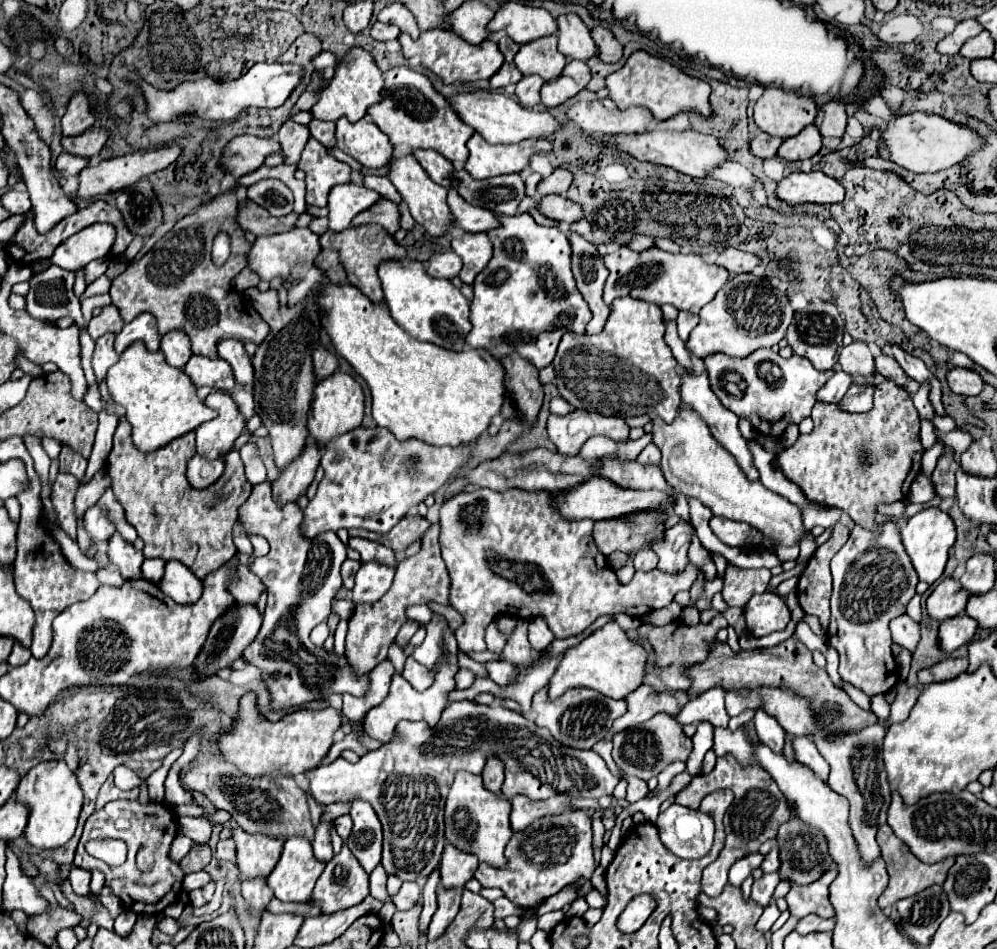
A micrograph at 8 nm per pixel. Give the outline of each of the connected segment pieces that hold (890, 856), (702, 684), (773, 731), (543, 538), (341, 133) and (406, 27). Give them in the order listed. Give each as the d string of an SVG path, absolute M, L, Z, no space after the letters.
M881 825L879 827L877 843L881 847L881 855L883 855L883 861L887 865L887 875L889 875L889 885L879 897L879 907L881 909L885 909L889 905L895 905L899 899L911 897L911 895L915 895L915 893L919 893L919 891L923 891L923 889L927 889L931 885L943 885L943 879L947 877L947 871L953 865L953 857L951 859L943 859L943 861L935 863L935 865L921 863L915 855L911 855L909 847L895 837L895 833L891 831L889 825Z
M793 635L789 639L785 639L783 643L769 647L769 649L755 649L755 651L739 651L733 653L729 649L727 643L713 643L713 649L707 657L705 663L693 665L689 669L691 675L691 689L689 691L707 691L711 687L789 687L791 691L799 693L799 695L807 695L811 699L811 707L817 713L817 719L829 729L835 731L835 735L841 733L849 733L849 731L857 731L861 727L873 725L877 723L875 713L871 711L863 711L861 707L857 707L849 695L837 687L833 687L833 683L829 681L827 673L823 669L819 669L813 659L811 659L811 651Z
M755 711L755 729L757 729L757 735L759 735L759 741L767 747L771 747L771 751L777 751L781 753L783 751L783 737L785 737L785 731L783 727L777 723L777 719L769 717L765 711Z
M477 489L473 493L459 493L445 501L441 507L441 555L451 577L449 605L461 613L463 623L457 627L455 637L461 651L483 651L485 627L501 613L515 619L545 617L549 629L557 639L583 633L597 617L607 613L627 613L631 617L643 617L649 611L667 607L677 591L689 591L699 569L689 563L679 575L669 575L659 569L649 573L637 571L631 583L619 583L615 571L609 567L607 559L593 543L593 523L595 521L569 521L559 515L553 503L555 493L547 491L491 491Z
M339 119L337 147L369 169L385 167L393 159L391 141L375 123L369 123L367 119L361 119L357 123Z
M391 3L387 5L379 17L377 17L381 23L391 23L391 25L397 25L403 33L409 33L411 39L417 39L419 37L419 27L417 27L417 21L413 17L413 13L403 5L403 3Z

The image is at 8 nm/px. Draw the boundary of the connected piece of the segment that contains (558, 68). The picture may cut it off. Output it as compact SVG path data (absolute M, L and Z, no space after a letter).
M557 35L525 43L515 55L515 65L523 75L539 75L543 81L559 77L565 63L567 59L557 51Z

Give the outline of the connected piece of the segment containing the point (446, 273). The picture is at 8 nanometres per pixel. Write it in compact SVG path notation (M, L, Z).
M453 251L445 253L433 253L429 261L425 263L425 269L431 277L441 277L441 279L451 279L457 277L461 271L461 259Z

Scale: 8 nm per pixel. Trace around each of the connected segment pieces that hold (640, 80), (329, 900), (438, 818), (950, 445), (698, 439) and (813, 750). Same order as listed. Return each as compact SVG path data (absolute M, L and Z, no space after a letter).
M635 51L627 59L623 69L609 75L607 89L619 109L627 109L631 105L643 105L651 111L651 115L657 121L667 121L679 113L691 113L691 111L699 113L701 117L713 115L711 105L709 105L709 93L711 93L709 83L705 83L697 77L689 77L683 71L679 71L677 67L673 67L669 61L653 57L645 51Z
M345 845L341 853L335 855L319 875L311 895L311 903L319 905L323 915L349 909L361 903L369 895L367 879L369 875L361 869L357 859L351 855L351 851Z
M459 701L443 711L435 729L429 729L423 721L405 721L399 723L391 743L369 751L357 763L339 757L329 765L307 771L309 793L321 805L335 803L339 797L369 801L383 825L383 869L401 881L415 881L417 877L427 877L441 861L445 845L443 809L453 781L451 771L453 775L461 769L481 775L489 755L497 755L505 763L501 790L507 799L515 795L525 795L533 801L555 795L599 799L611 795L619 783L595 751L561 747L547 729L505 707Z
M935 429L935 435L937 435L937 441L941 441L945 445L945 449L953 449L955 455L965 452L973 441L973 437L961 429L955 429L953 433L941 433Z
M685 403L679 405L679 415L673 423L665 423L659 417L653 417L653 443L663 453L663 475L665 481L677 491L683 493L687 499L699 499L705 507L713 511L713 515L721 515L733 521L745 521L759 529L765 537L781 543L781 545L795 545L801 541L805 527L801 523L801 511L791 501L781 495L773 495L765 489L759 481L751 485L745 479L743 471L735 459L713 439L709 433L707 423L687 407Z
M793 737L793 749L797 753L797 759L805 767L811 767L811 771L815 771L815 775L819 775L819 779L823 779L825 783L829 775L829 767L827 761L819 755L815 743L809 737Z

